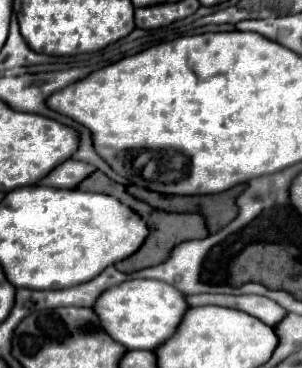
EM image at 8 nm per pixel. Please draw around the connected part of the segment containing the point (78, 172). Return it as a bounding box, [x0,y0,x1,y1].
[38,160,96,188]

